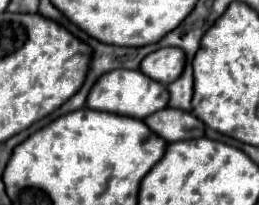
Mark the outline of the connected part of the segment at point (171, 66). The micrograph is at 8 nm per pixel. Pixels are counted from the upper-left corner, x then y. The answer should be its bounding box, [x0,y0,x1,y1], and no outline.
[140,48,184,84]

